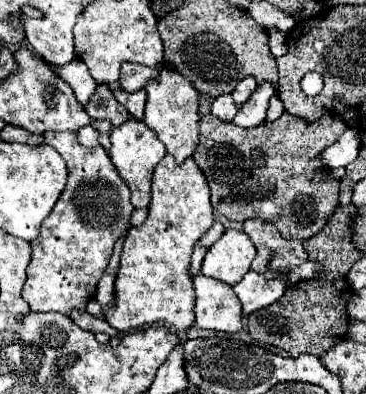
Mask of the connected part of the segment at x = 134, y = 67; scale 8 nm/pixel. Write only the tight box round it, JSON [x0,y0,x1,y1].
[120,63,158,91]

